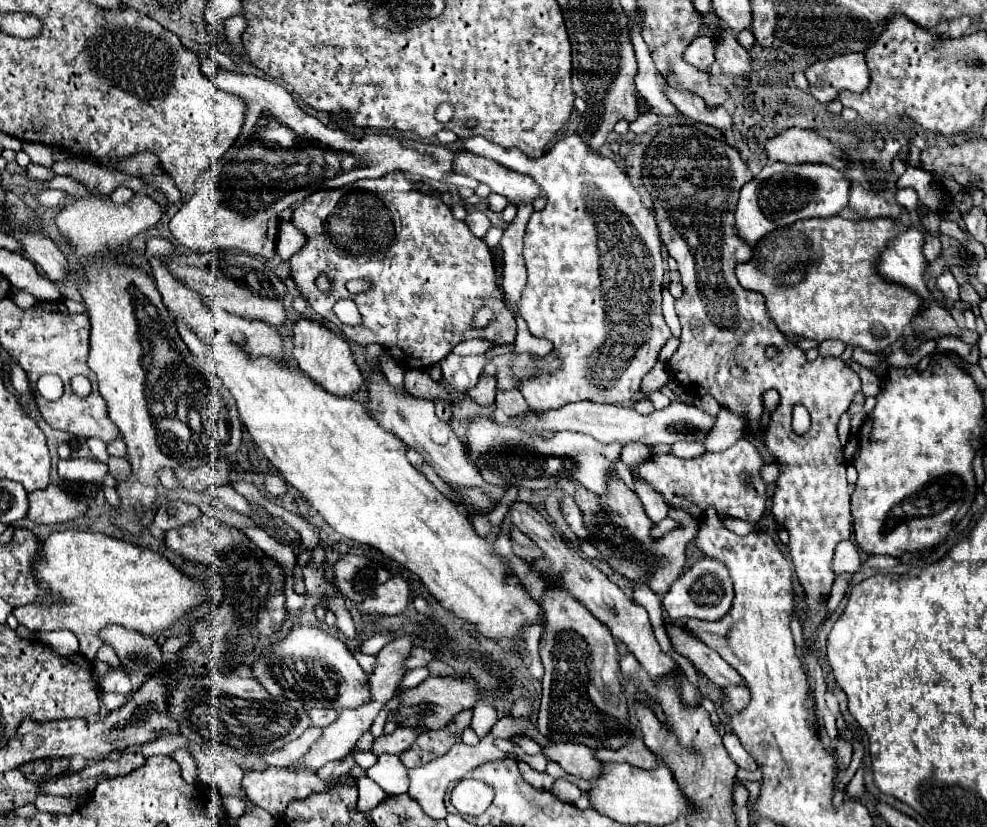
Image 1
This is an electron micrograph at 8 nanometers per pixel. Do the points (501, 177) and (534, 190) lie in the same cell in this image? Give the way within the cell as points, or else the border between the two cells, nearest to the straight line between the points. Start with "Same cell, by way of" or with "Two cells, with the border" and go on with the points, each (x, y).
Same cell, by way of (518, 187)

